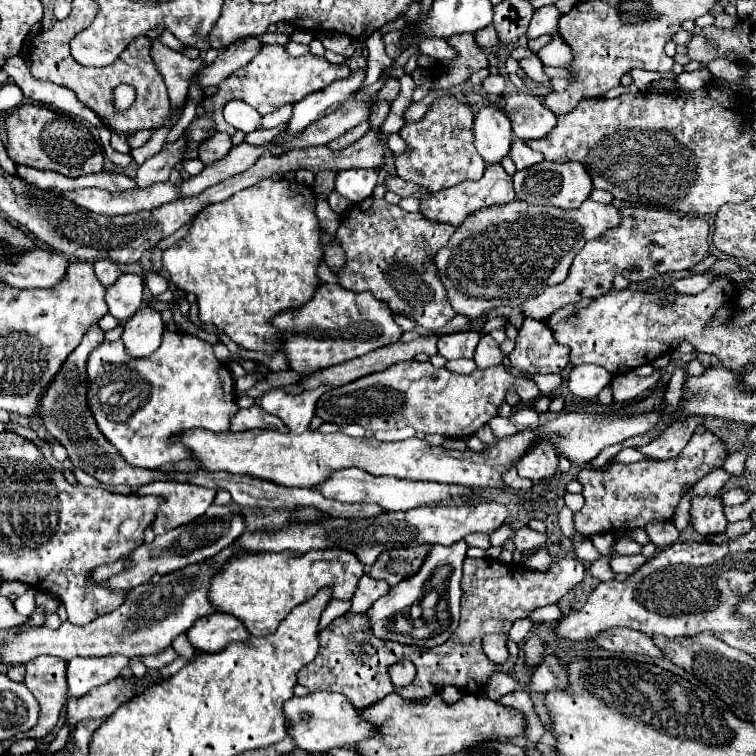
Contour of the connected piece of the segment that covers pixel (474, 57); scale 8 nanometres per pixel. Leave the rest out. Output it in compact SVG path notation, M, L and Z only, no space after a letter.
M464 33L464 35L456 35L450 37L448 43L458 51L458 57L454 61L448 63L440 63L436 65L436 69L446 69L444 75L432 75L436 81L436 87L454 87L464 83L474 71L488 67L488 59L482 53L482 49L478 49L474 35Z

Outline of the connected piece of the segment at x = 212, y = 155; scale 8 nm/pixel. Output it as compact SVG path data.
M214 133L214 137L210 137L208 141L204 141L200 145L200 161L204 165L212 165L214 161L218 161L220 157L224 157L228 151L232 149L232 141L228 133Z

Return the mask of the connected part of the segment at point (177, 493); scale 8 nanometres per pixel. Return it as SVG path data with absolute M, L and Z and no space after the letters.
M154 481L150 485L138 487L138 495L162 495L164 503L152 523L152 531L156 535L168 533L180 525L202 517L206 509L212 505L216 489L206 489L192 483L176 483L176 481Z

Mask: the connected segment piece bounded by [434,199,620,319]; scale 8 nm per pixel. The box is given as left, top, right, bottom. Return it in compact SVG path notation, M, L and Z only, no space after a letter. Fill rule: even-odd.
M586 199L578 209L542 207L528 205L526 201L512 201L500 207L486 207L470 215L450 237L448 245L440 249L434 257L438 275L448 291L448 299L456 313L476 319L492 307L512 307L522 305L530 297L540 295L546 287L558 285L566 279L574 255L584 247L586 241L600 237L600 233L616 227L620 223L620 213L614 205L602 205Z

